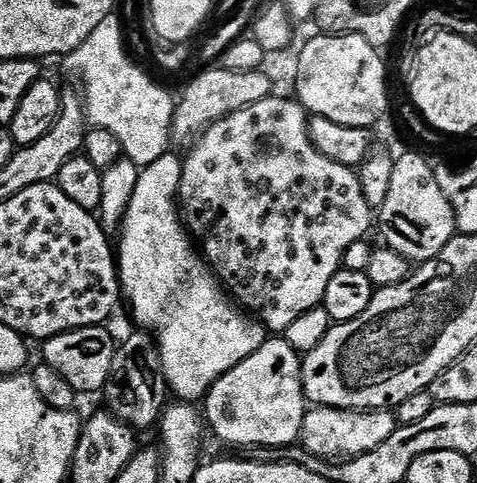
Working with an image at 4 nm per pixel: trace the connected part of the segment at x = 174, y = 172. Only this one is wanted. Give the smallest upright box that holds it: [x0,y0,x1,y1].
[118,151,266,403]

